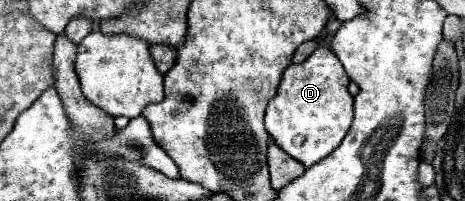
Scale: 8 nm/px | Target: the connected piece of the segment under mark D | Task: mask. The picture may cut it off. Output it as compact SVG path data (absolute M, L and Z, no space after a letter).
M320 45L304 63L292 63L284 69L278 91L268 103L264 127L274 143L304 167L328 157L346 137L354 119L354 97L346 89L348 81L342 63L326 45Z

